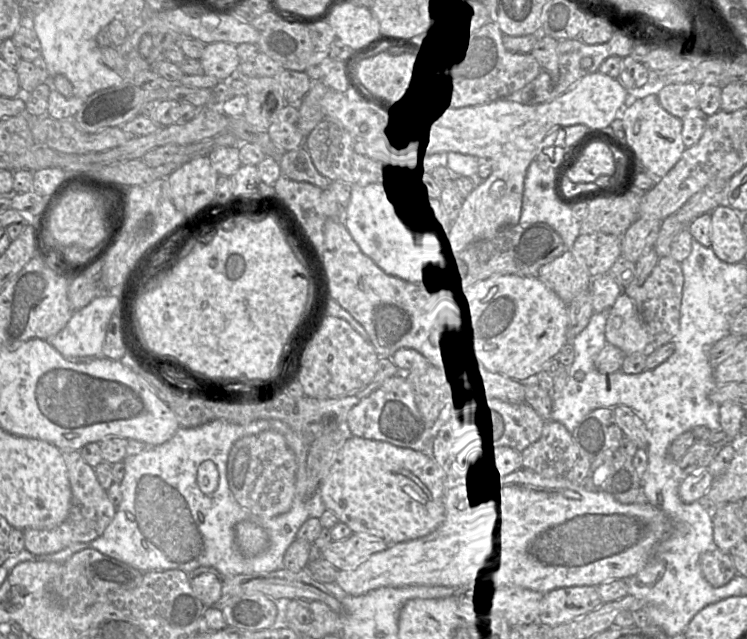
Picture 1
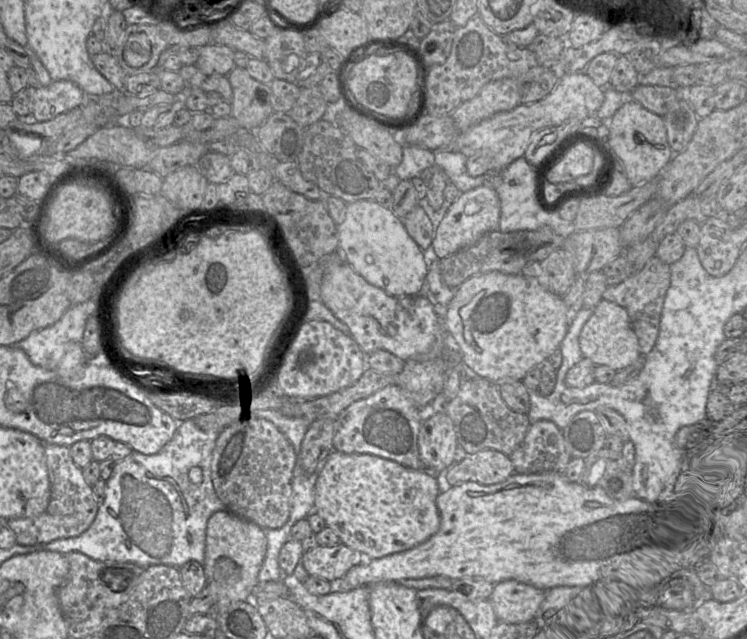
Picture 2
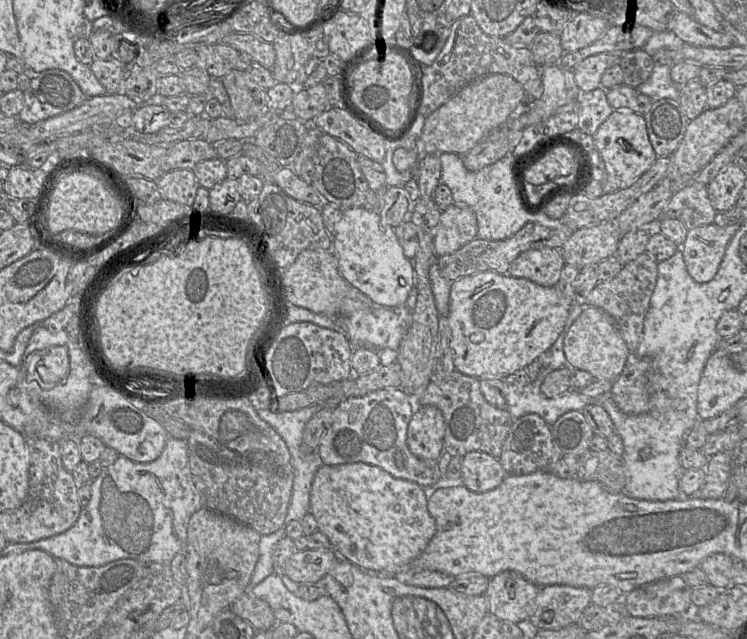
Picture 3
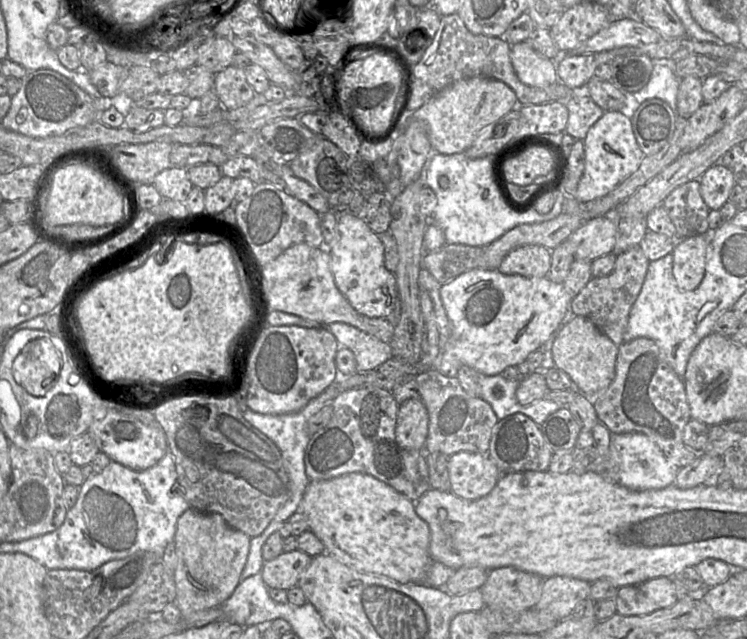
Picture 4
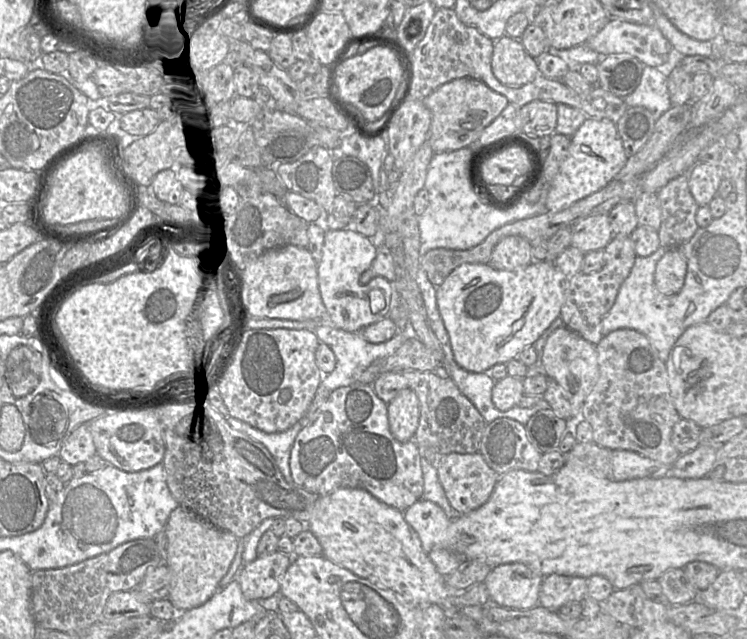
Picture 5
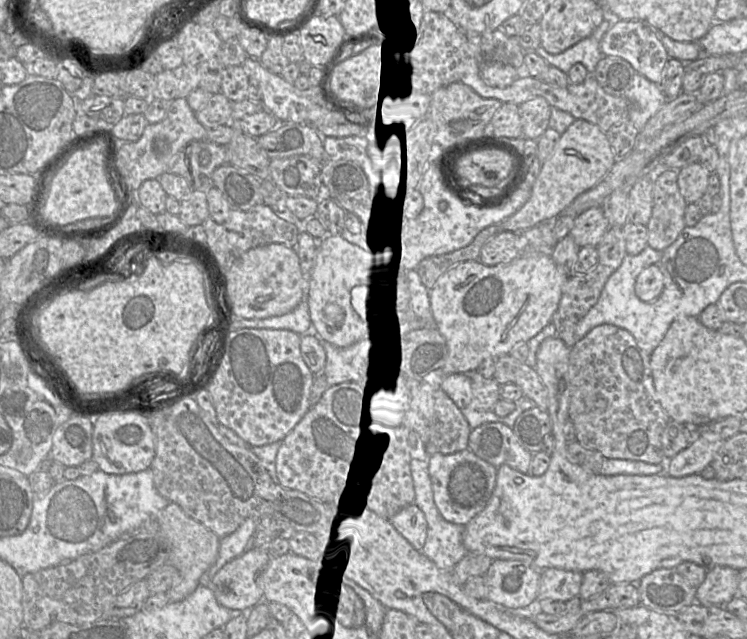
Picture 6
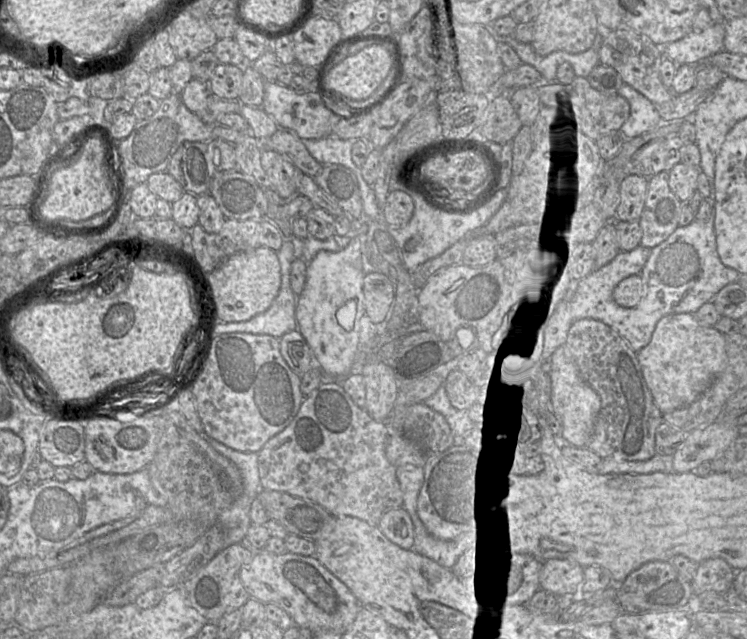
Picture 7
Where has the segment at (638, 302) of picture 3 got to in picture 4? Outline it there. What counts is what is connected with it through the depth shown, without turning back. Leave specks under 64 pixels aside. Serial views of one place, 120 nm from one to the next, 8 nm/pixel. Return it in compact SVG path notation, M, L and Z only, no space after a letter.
M640 246L617 254L613 271L605 277L592 277L572 298L570 310L575 316L590 320L601 333L619 346L624 342L629 313L641 291L649 263Z

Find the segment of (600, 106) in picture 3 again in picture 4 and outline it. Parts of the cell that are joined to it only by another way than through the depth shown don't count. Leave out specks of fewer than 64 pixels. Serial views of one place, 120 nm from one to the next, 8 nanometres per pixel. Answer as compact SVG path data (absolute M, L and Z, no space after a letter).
M573 91L565 100L568 122L565 133L577 140L584 140L589 129L600 119L604 111L583 91Z

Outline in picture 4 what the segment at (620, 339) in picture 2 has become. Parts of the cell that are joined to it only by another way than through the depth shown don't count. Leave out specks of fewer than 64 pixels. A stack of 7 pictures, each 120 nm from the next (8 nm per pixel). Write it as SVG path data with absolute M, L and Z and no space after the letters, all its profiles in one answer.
M575 316L557 335L552 346L554 367L565 372L574 389L586 397L595 397L603 392L615 375L618 345L601 333L588 319Z

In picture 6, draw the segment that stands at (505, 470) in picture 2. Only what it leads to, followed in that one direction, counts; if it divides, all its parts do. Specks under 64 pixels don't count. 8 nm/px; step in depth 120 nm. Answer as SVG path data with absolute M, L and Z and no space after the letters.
M470 449L450 454L432 454L428 470L434 502L440 514L446 521L464 526L486 506L497 478L497 468Z

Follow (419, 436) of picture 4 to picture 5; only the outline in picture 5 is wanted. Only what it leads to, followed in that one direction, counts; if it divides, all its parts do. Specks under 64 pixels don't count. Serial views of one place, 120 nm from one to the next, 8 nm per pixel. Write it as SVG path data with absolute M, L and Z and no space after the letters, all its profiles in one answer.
M403 389L387 405L389 427L394 438L400 442L414 440L420 418L416 393L411 389Z

